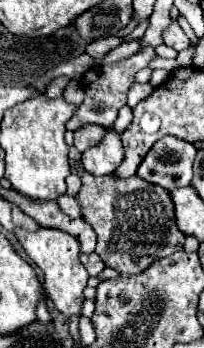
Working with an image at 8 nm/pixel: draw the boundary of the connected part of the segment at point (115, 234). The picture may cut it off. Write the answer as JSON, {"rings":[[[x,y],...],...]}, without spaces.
{"rings":[[[83,173],[83,187],[77,193],[83,219],[97,233],[97,255],[107,267],[121,271],[123,275],[135,275],[147,269],[155,259],[167,257],[183,249],[185,235],[175,223],[175,205],[171,193],[155,183],[133,177],[119,177],[117,173],[95,177]]]}

